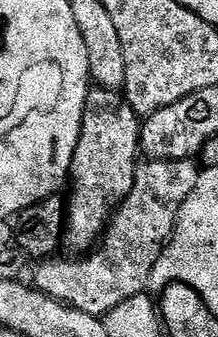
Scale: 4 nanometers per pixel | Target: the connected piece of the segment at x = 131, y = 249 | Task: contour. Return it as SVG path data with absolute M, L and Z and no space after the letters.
M191 158L183 160L145 160L137 167L134 187L126 200L113 215L111 225L105 230L99 248L84 256L54 256L42 261L37 270L36 289L47 296L59 300L64 306L79 308L79 312L87 312L104 316L111 308L119 308L123 300L131 300L131 296L146 293L151 276L151 268L155 268L155 260L159 260L161 251L173 230L177 227L177 217L191 192L195 192L195 184L199 180L201 170L198 163Z

